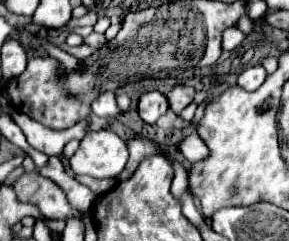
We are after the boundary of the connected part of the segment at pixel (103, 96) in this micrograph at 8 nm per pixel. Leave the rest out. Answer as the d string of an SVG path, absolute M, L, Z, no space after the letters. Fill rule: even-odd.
M101 91L97 99L91 103L91 109L99 117L117 117L121 109L115 103L115 93L113 91Z

